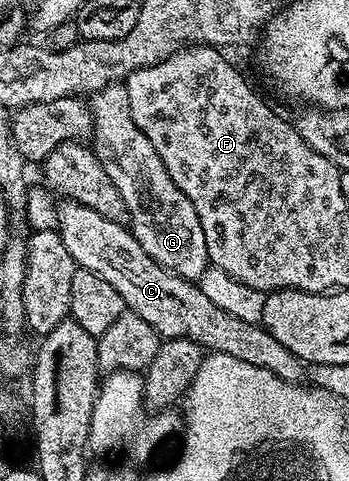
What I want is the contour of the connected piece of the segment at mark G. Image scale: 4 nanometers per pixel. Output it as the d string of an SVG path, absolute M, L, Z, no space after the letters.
M110 83L102 87L90 96L89 108L95 139L93 150L105 173L109 173L109 181L113 181L113 185L117 185L117 193L121 193L126 218L131 218L131 235L137 237L141 249L145 249L145 253L149 253L157 265L169 269L182 279L197 281L209 266L205 229L201 229L201 221L189 197L177 189L161 157L157 157L153 141L149 141L149 137L137 129L129 113L126 86Z

